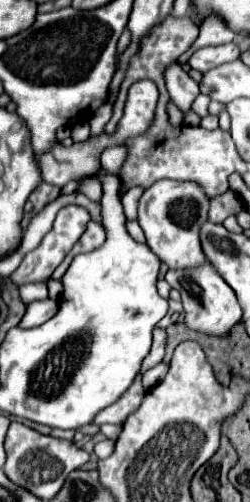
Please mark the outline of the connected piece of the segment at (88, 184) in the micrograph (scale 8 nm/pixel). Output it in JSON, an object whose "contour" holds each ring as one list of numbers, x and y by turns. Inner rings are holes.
{"contour":[[93,175,79,177,77,183,79,183,79,191,83,195,87,195,93,201,101,201,101,183,97,181,97,177,93,177]]}

